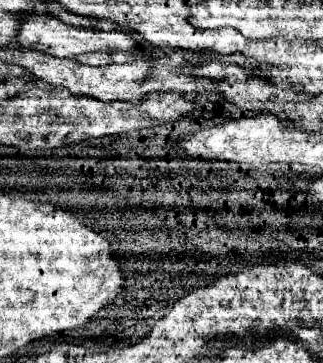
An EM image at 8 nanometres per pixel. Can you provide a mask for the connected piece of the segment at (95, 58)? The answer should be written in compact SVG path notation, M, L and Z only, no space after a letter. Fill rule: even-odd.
M91 52L91 54L79 54L75 56L77 62L81 64L91 64L91 66L103 66L103 64L109 64L111 58L107 52Z

